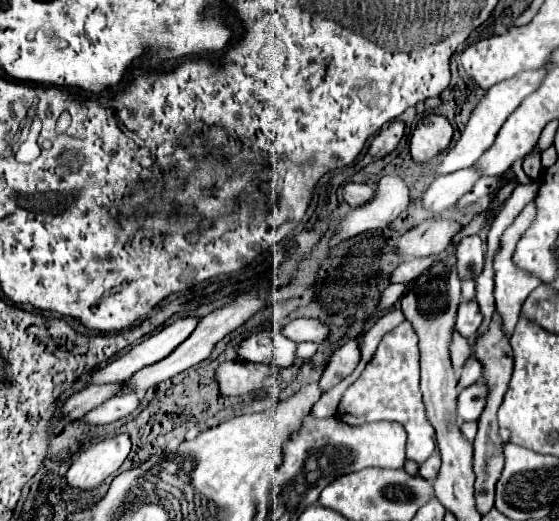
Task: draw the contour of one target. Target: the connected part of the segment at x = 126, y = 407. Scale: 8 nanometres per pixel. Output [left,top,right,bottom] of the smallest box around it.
[83,392,141,424]

